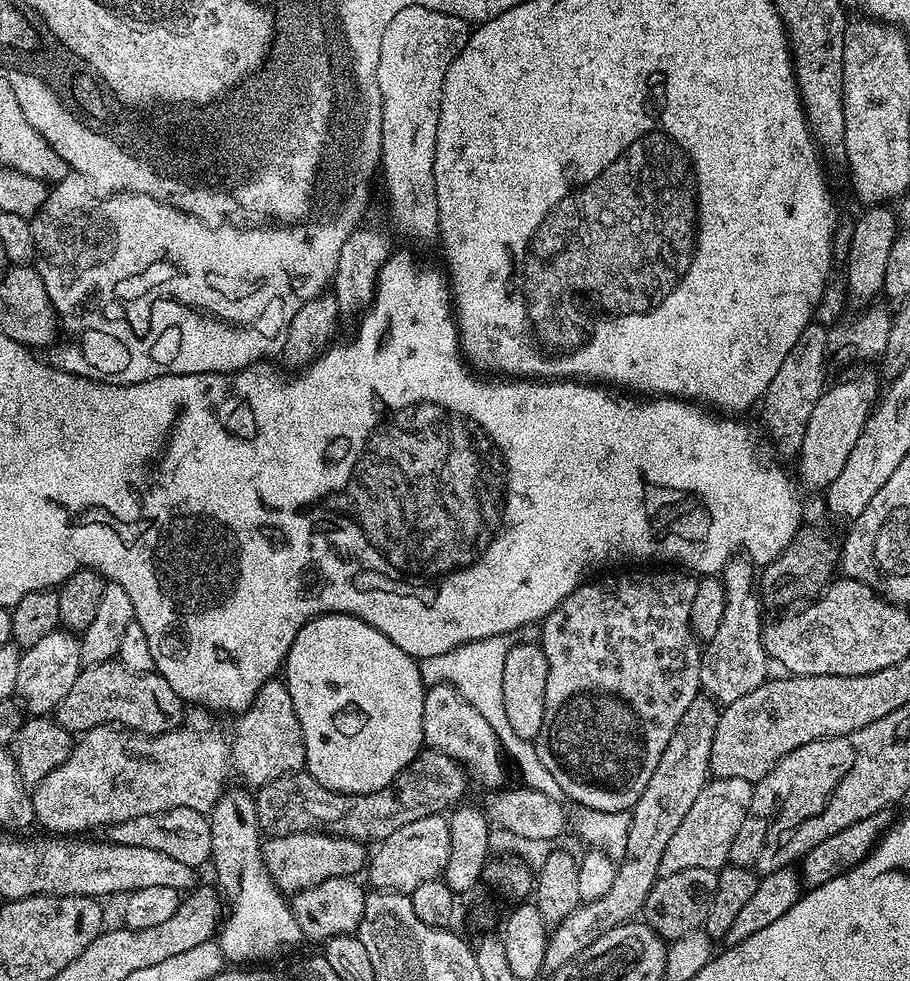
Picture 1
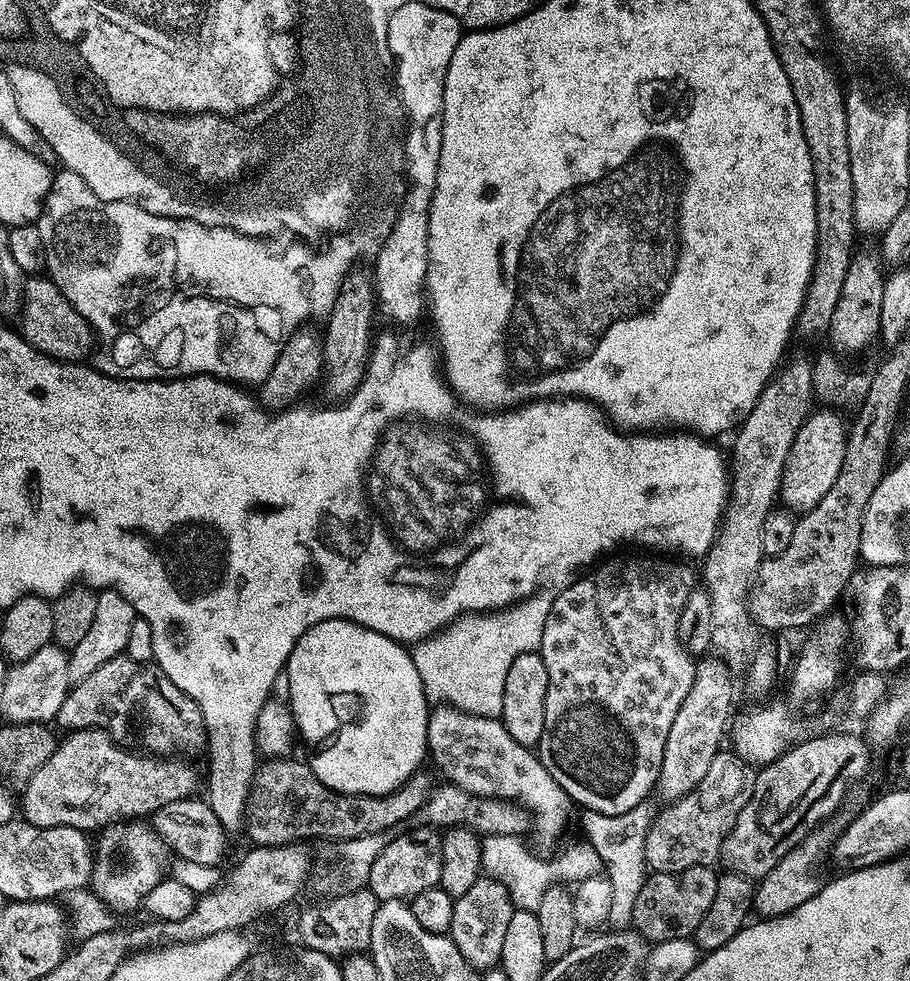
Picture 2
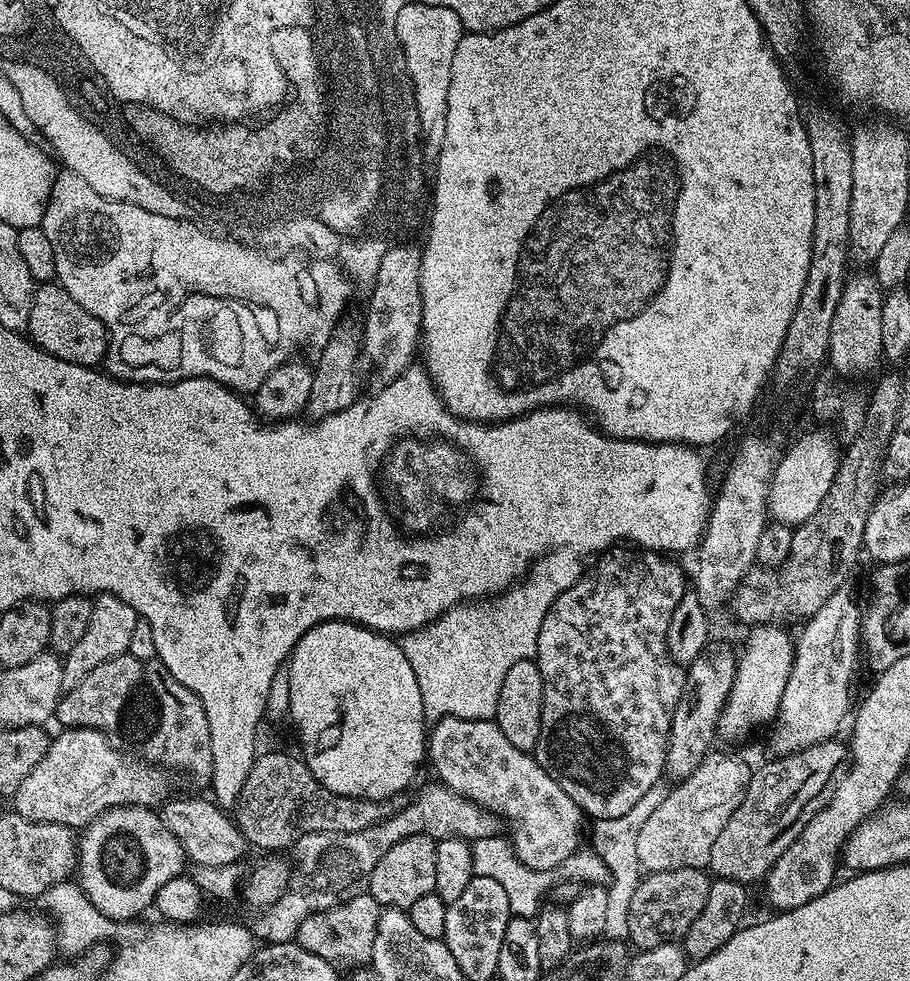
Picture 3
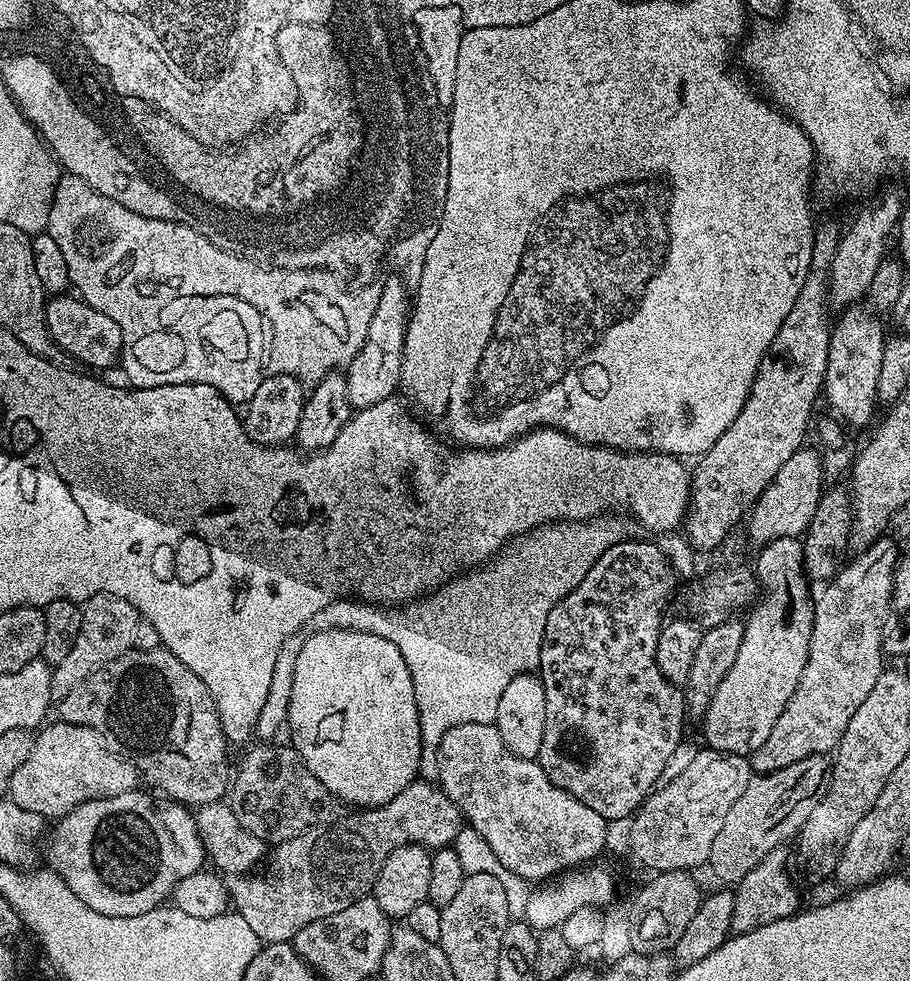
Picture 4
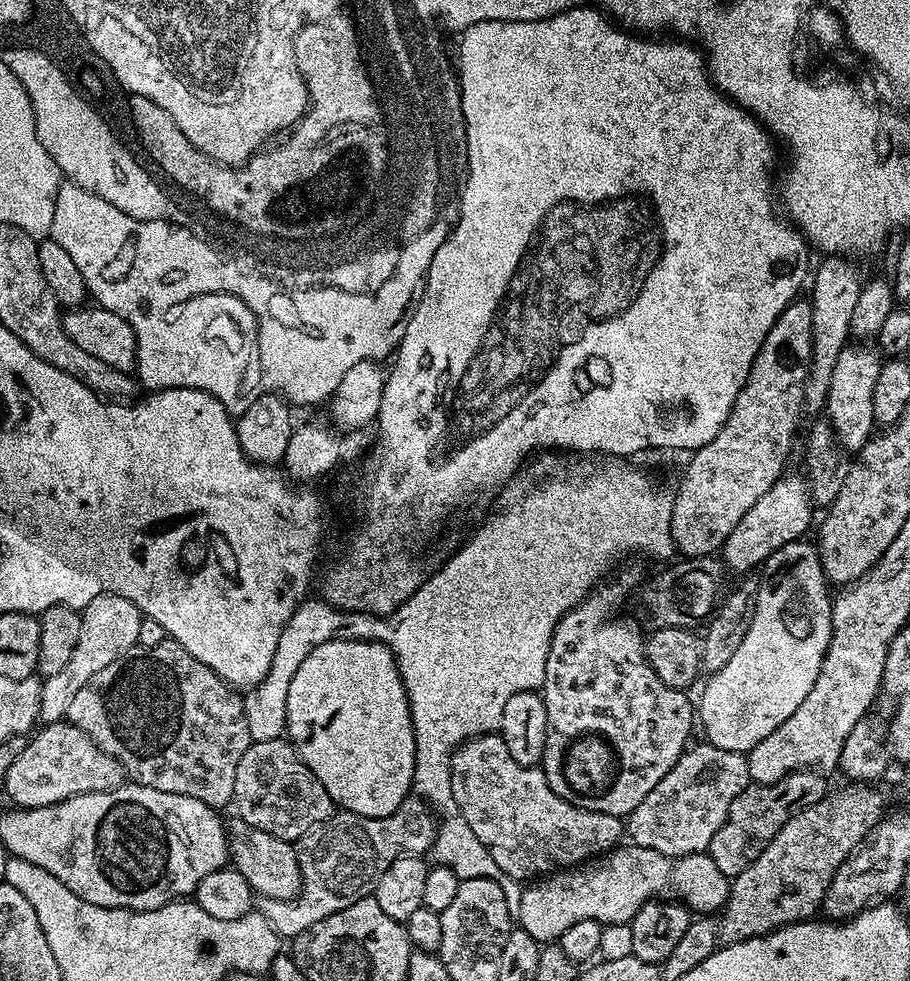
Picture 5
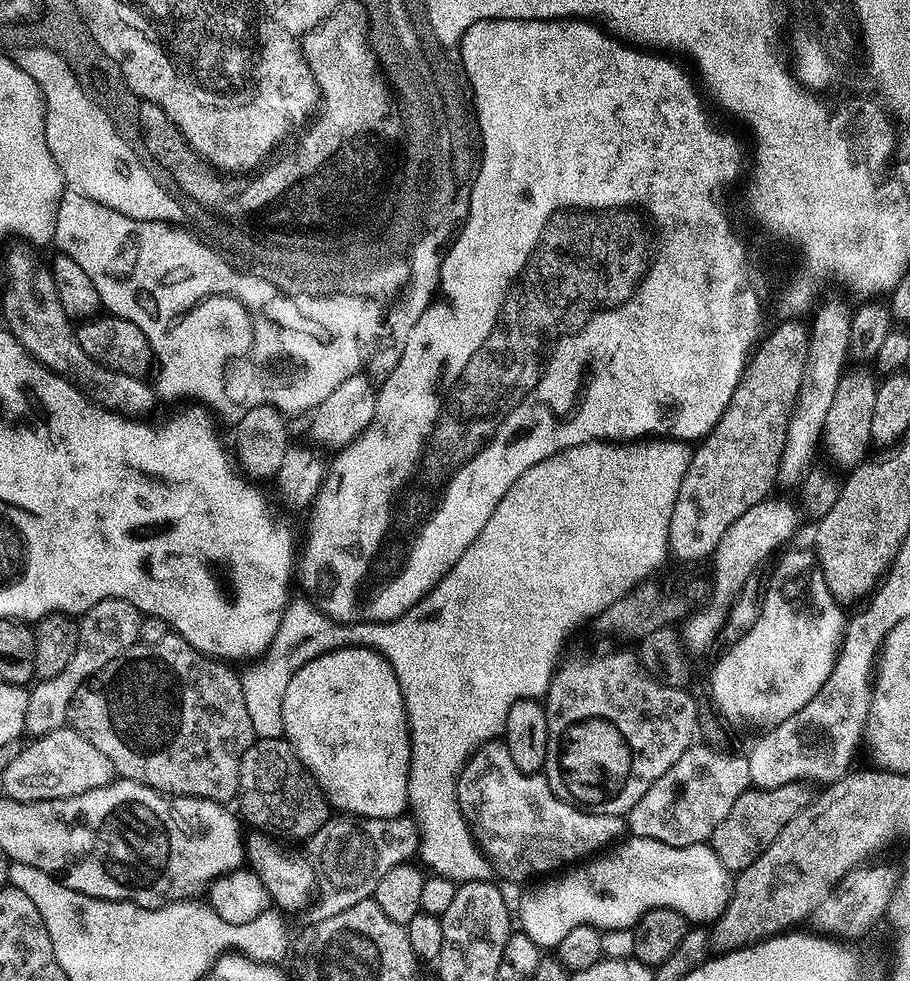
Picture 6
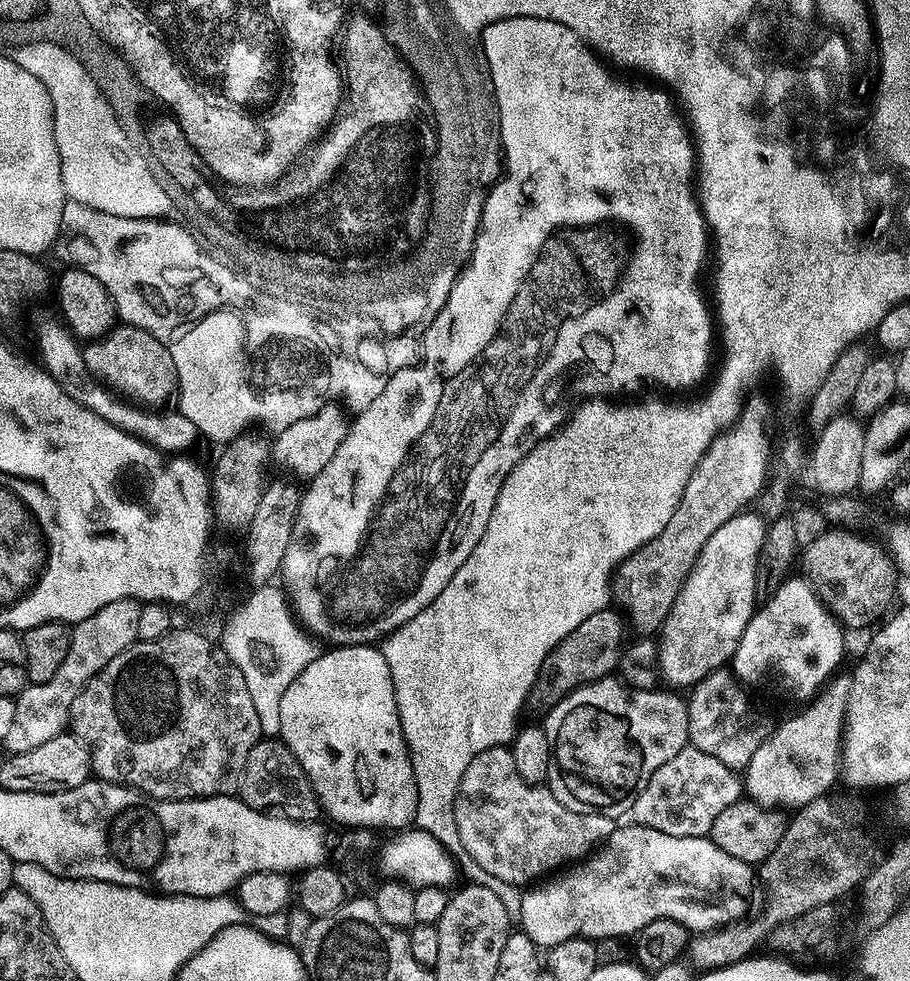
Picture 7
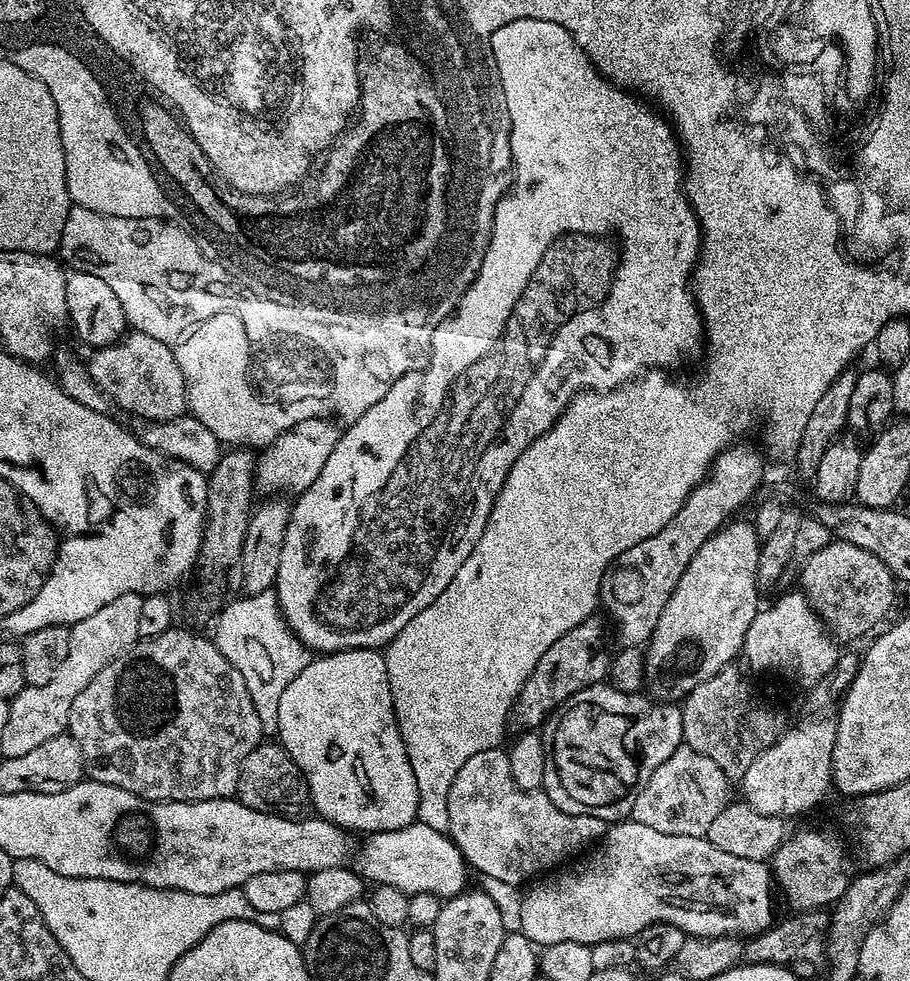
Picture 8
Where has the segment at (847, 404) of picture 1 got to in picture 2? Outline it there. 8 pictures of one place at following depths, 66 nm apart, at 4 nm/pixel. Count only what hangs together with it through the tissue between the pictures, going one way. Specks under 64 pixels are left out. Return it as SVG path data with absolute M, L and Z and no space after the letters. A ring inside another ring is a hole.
M821 407L805 418L798 434L794 438L794 446L790 446L790 454L786 458L784 473L780 479L779 499L784 500L783 507L788 510L797 508L803 514L816 508L822 498L834 486L838 474L842 470L842 462L846 458L849 425L839 411L831 407Z

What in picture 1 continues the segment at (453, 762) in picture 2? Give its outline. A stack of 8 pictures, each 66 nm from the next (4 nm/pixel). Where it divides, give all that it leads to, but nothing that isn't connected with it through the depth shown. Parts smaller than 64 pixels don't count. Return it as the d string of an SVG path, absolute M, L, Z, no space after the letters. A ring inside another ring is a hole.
M449 684L431 685L424 693L424 709L422 710L422 730L424 744L431 751L441 752L456 760L460 767L476 780L484 790L499 790L505 787L508 772L504 769L506 756L500 747L500 739L490 730L490 722L458 694L458 690Z

